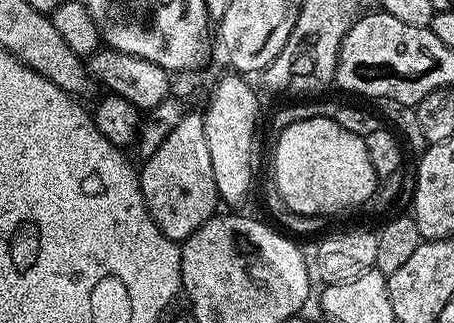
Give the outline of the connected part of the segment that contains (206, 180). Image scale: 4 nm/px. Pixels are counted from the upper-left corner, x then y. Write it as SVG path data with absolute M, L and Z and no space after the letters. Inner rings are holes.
M187 113L173 133L142 164L138 172L141 193L145 197L148 213L157 229L165 237L176 241L188 239L216 214L221 200L217 193L217 181L213 181L213 165L209 162L209 145L205 145L205 129L202 114Z

